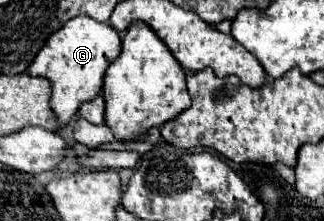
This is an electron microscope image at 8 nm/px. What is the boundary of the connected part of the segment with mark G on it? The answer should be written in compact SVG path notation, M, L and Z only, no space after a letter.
M74 17L74 21L62 25L58 33L52 33L52 37L46 41L46 47L42 47L38 51L38 57L34 57L34 61L30 63L28 75L44 77L50 81L50 107L60 127L68 125L80 103L92 101L100 93L104 85L104 73L118 55L120 35L108 23L98 23L90 17Z

